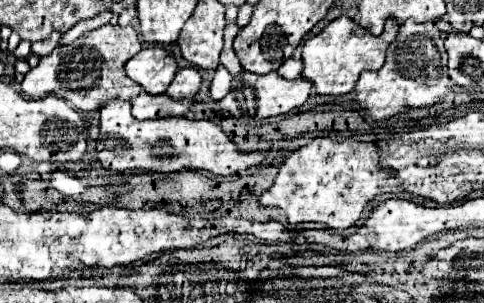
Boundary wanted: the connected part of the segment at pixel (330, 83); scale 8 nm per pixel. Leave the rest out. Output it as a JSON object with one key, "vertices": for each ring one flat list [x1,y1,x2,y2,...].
{"vertices":[[345,16,335,18,333,22,327,24,319,34,309,38,303,46,303,78,307,78,317,94,347,94,355,88,357,78,365,70,379,70,385,62,385,52,393,38,397,36,397,22,393,18,385,20,383,34,373,36,367,28,357,26,355,20,349,20]]}

